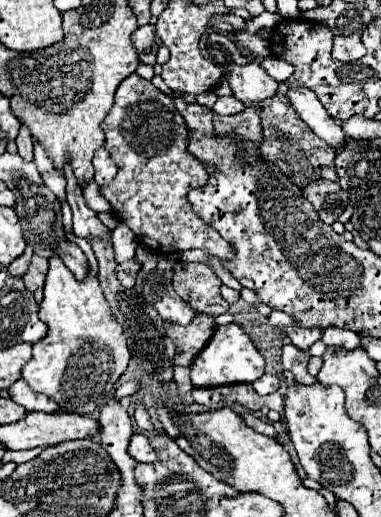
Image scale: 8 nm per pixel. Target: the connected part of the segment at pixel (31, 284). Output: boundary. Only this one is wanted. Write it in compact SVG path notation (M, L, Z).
M33 255L33 261L31 261L27 273L23 275L23 281L25 281L27 289L33 293L33 297L37 299L37 303L41 303L41 299L43 299L45 275L47 275L47 259Z

